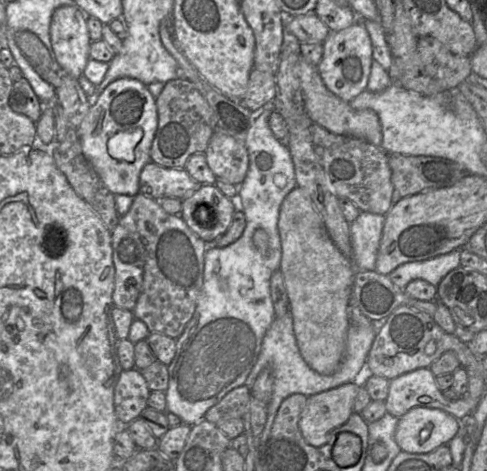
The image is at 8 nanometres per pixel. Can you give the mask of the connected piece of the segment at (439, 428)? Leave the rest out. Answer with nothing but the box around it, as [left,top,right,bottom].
[395,406,459,453]

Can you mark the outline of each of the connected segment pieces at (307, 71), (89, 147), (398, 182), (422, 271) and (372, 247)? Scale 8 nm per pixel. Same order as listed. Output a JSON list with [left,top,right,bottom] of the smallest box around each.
[[299,57,382,146],[77,78,158,196],[388,154,466,198],[388,249,460,289],[350,212,385,270]]

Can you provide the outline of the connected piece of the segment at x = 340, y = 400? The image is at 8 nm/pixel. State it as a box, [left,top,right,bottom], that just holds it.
[299,379,360,447]

